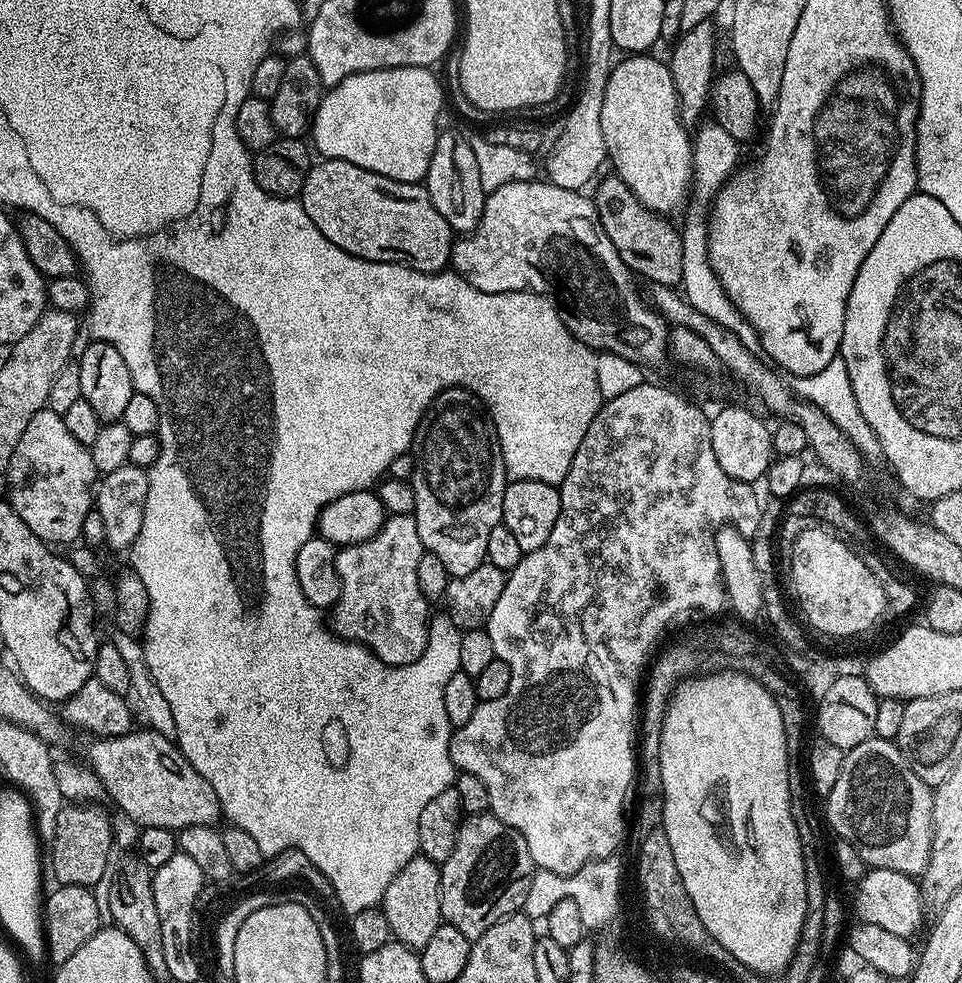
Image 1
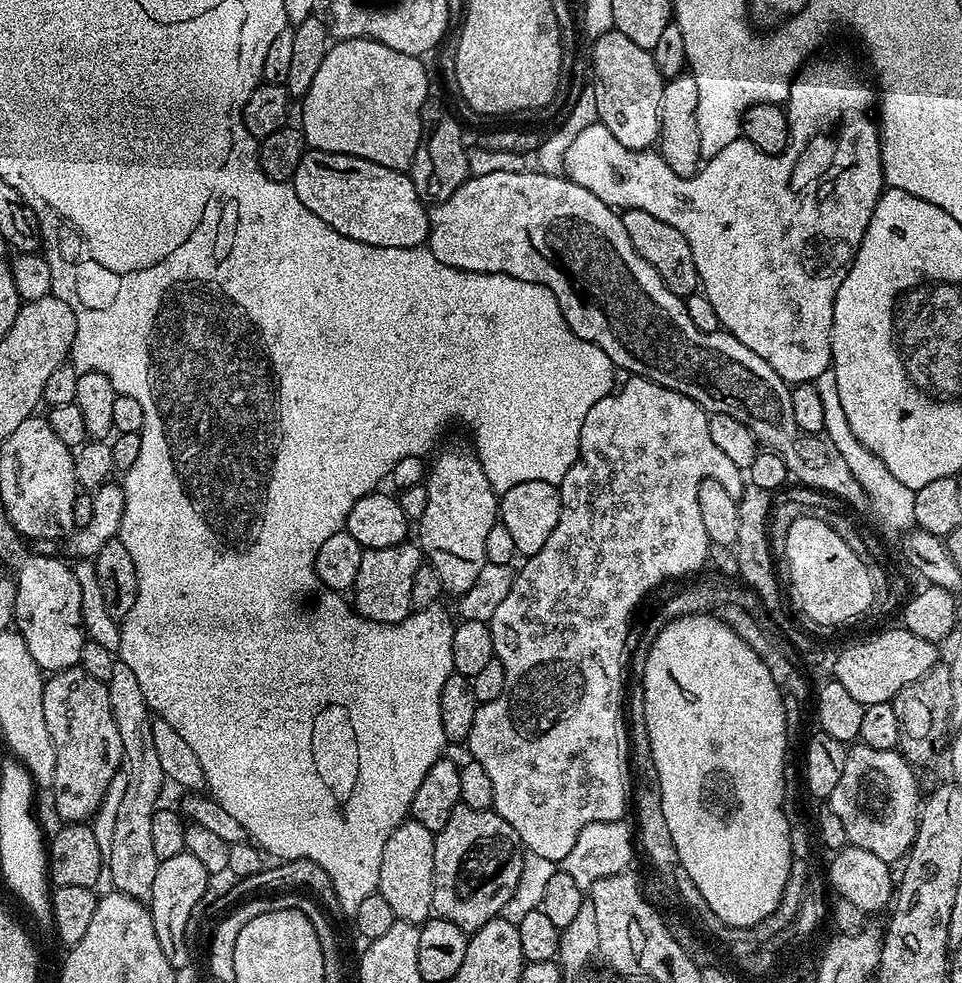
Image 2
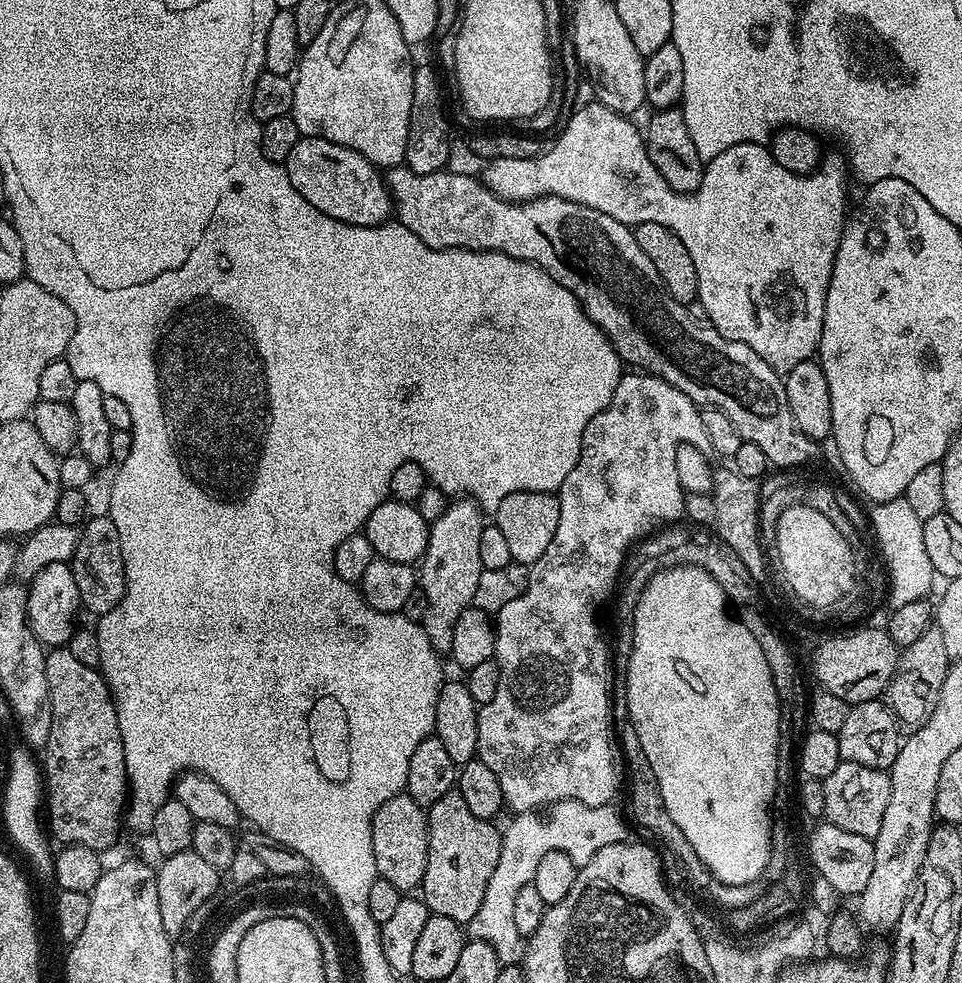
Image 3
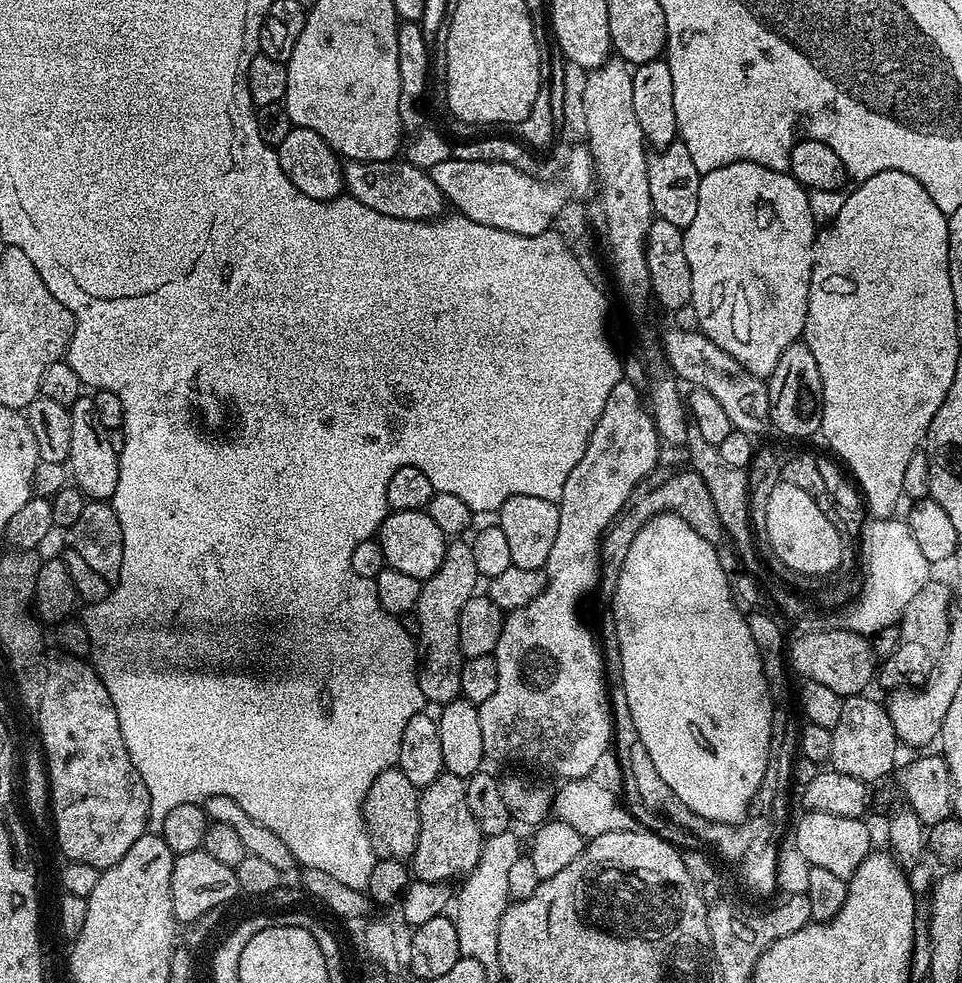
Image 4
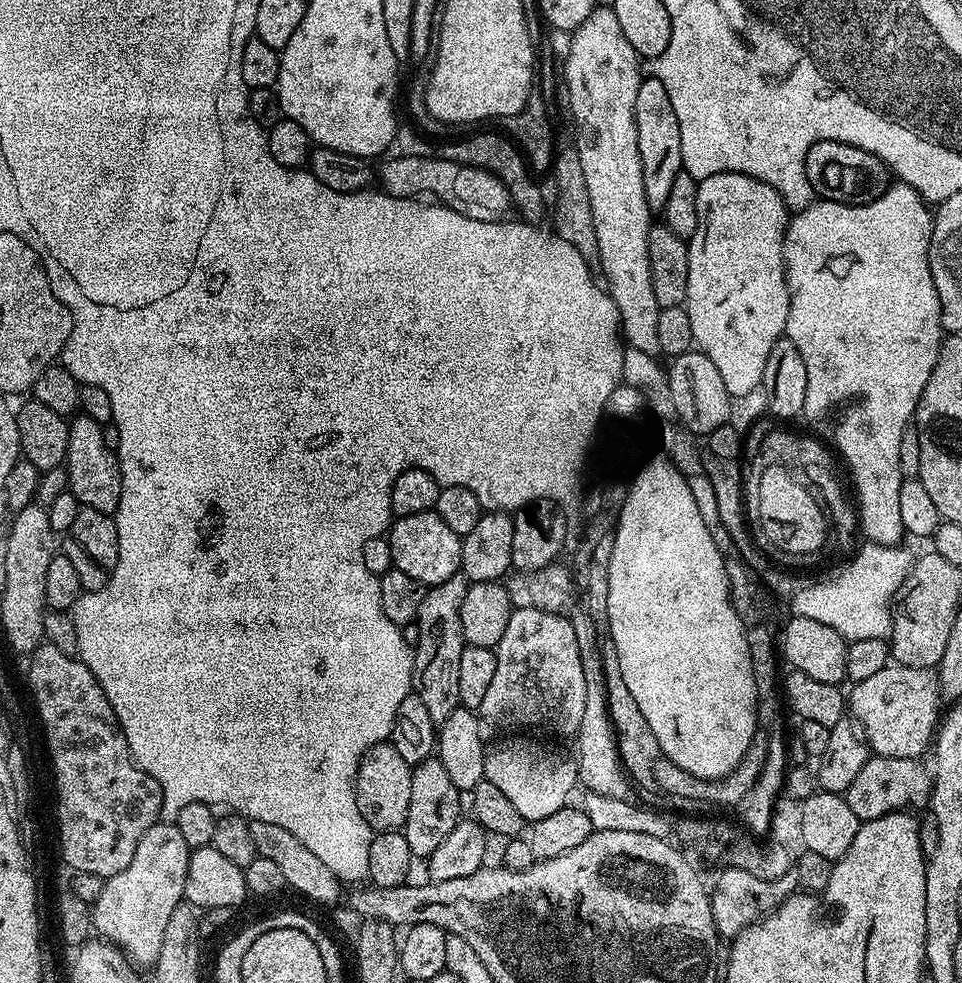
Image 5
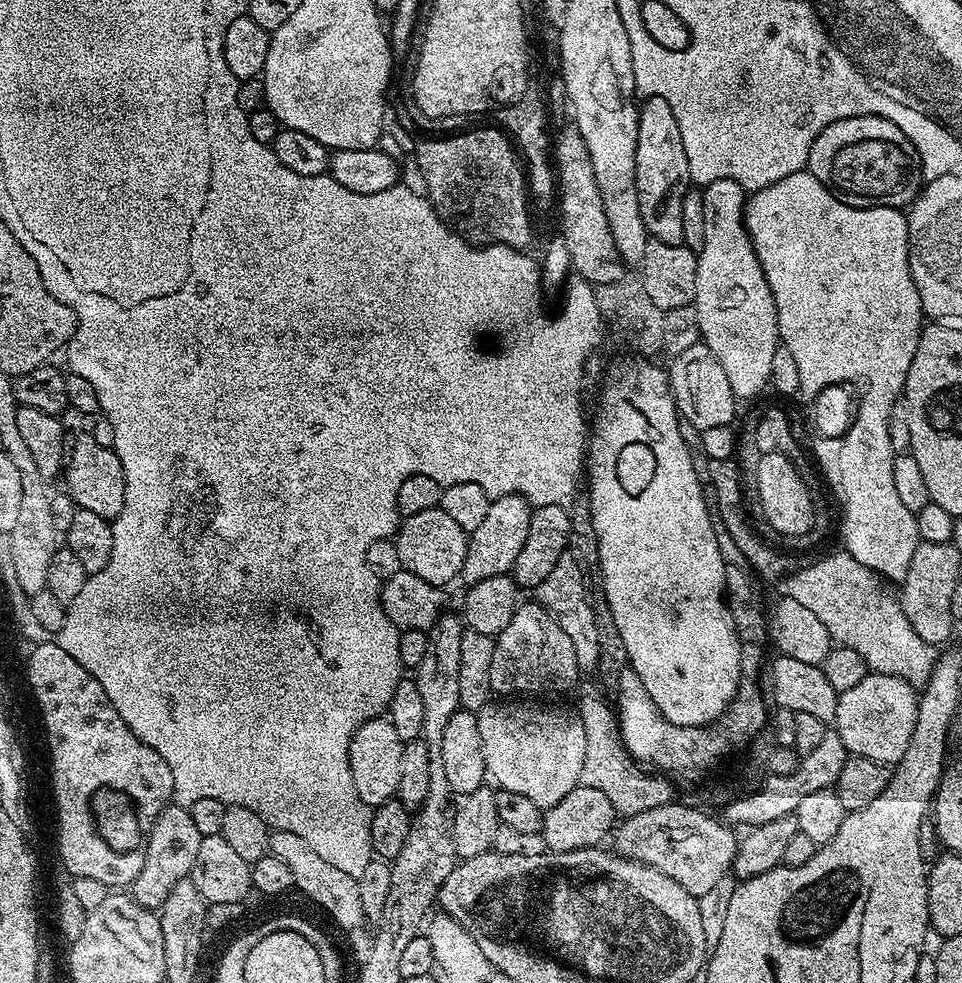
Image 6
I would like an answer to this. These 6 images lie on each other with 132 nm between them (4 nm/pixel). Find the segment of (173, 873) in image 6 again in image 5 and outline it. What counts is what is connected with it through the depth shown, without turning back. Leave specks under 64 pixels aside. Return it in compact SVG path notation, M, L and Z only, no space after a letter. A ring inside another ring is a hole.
M158 822L142 834L142 842L138 842L138 850L134 850L134 858L130 858L130 866L126 870L118 870L118 874L107 877L102 886L102 894L98 894L96 903L91 905L92 927L103 939L113 943L133 965L155 965L158 954L162 950L162 938L166 934L166 922L170 922L170 914L184 900L186 886L186 866L190 849L186 846L182 833L174 822Z

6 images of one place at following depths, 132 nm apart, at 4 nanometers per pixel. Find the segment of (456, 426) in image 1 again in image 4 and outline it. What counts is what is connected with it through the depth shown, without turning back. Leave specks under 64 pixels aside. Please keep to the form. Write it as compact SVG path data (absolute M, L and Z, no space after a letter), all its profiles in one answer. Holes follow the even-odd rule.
M456 538L449 543L442 558L442 566L430 579L420 585L418 602L414 609L422 634L418 637L418 667L416 677L425 701L429 705L443 706L460 696L460 675L465 657L460 653L458 638L458 618L462 606L468 599L477 595L476 583L481 583L478 566L474 566L474 550L464 538Z

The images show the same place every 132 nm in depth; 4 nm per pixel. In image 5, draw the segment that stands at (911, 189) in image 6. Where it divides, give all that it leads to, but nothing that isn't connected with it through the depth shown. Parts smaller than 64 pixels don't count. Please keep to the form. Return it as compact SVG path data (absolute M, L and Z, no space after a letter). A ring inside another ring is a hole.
M819 140L814 142L814 146L810 146L810 150L804 156L804 179L807 187L812 187L817 192L817 197L836 200L839 204L868 204L872 200L877 200L890 187L888 176L890 177L889 168L877 156L846 142Z

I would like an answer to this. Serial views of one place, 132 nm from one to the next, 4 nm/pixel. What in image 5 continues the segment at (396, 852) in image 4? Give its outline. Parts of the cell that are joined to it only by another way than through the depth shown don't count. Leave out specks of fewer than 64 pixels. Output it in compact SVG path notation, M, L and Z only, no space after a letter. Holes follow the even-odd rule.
M391 742L375 744L360 759L356 775L356 801L362 818L372 827L373 833L394 832L403 829L406 822L406 810L410 810L410 778L413 765L398 754Z

